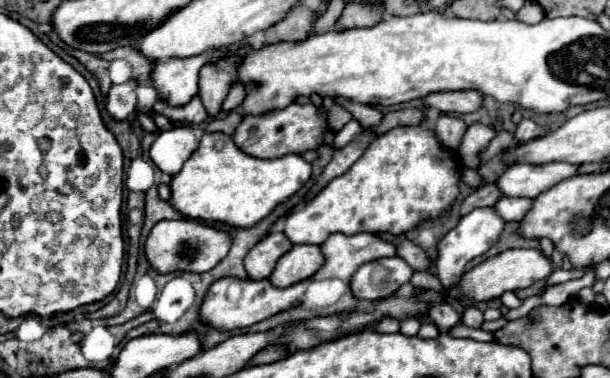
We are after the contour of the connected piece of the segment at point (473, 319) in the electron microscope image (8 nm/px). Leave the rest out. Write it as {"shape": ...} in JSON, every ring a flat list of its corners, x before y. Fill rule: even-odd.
{"shape":[[469,305,469,307,465,307,465,313,463,313,463,325,479,329,481,323,483,323,483,313,477,309,477,305]]}

